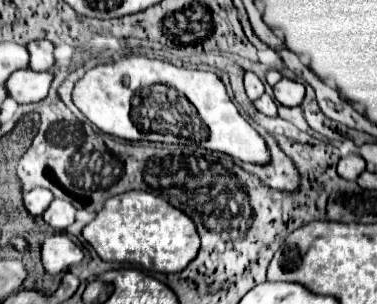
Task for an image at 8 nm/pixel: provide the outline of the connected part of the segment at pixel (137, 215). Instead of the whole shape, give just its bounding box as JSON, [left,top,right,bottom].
[82,192,200,274]

